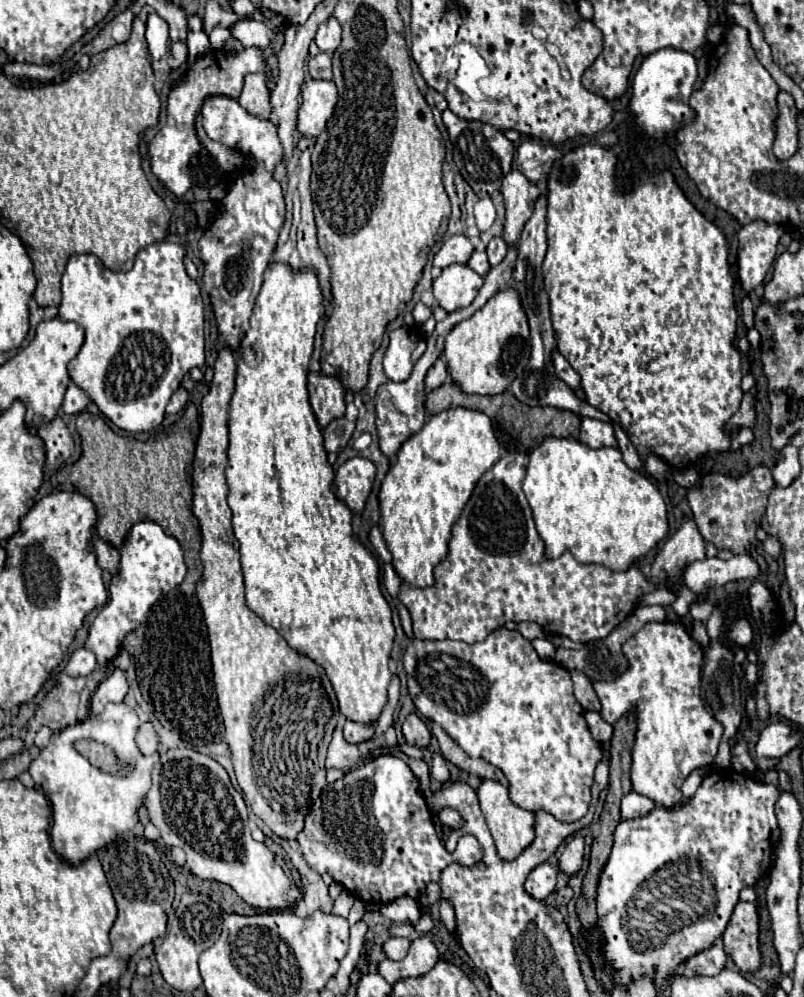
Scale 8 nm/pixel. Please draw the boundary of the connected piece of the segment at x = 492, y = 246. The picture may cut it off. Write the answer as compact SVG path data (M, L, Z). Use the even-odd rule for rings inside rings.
M501 237L491 239L491 241L489 241L489 245L487 245L487 257L489 257L489 265L491 265L491 267L499 265L499 263L503 261L503 257L505 257L505 255L507 255L507 245L503 243L503 239L501 239Z

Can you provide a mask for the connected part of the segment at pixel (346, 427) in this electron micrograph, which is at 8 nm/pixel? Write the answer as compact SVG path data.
M347 417L333 419L325 429L323 429L323 439L325 439L325 449L329 453L339 453L347 441L351 439L355 429L355 421L349 421Z

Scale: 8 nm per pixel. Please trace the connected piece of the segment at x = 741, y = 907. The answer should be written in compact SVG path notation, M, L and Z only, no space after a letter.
M739 901L723 933L725 953L735 961L741 971L755 971L761 965L757 921L759 917L755 905Z

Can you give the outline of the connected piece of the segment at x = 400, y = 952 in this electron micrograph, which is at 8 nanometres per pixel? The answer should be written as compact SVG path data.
M389 939L389 941L383 945L383 951L385 951L385 955L387 955L389 959L401 961L401 959L407 955L409 945L411 945L409 939Z

